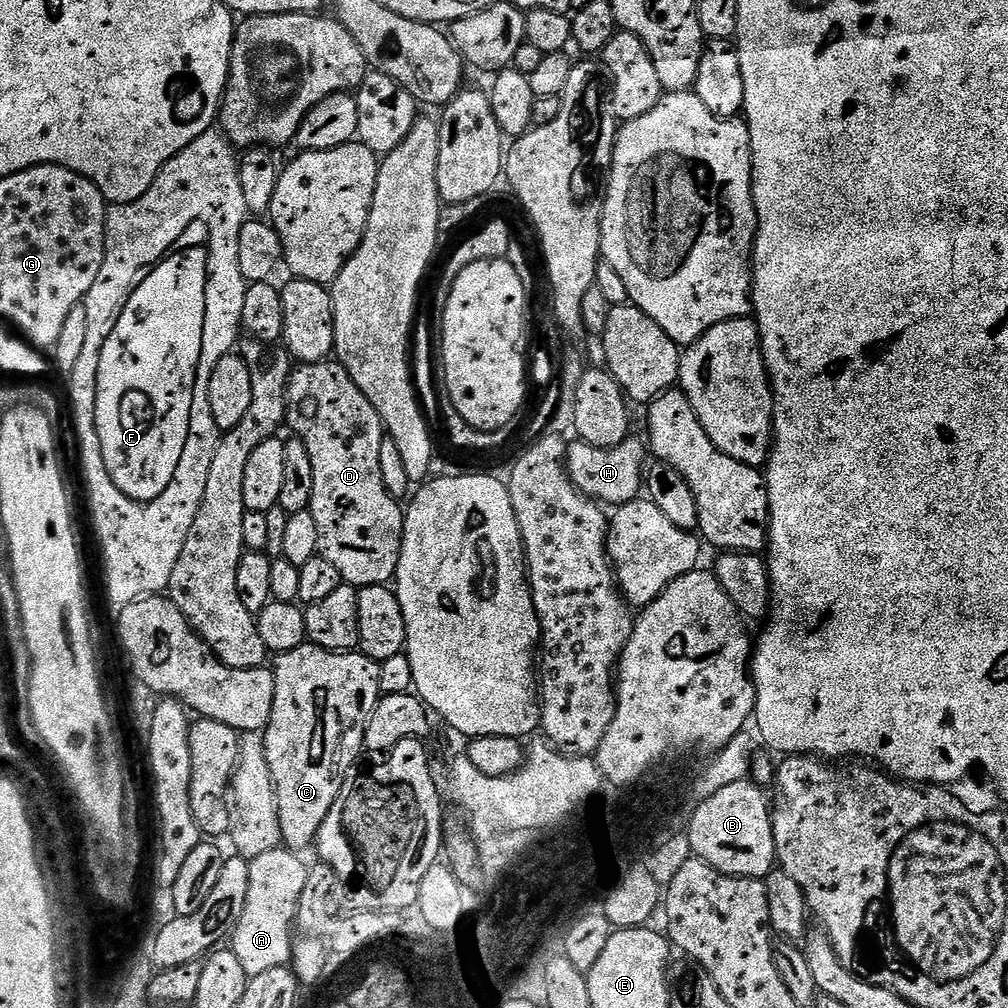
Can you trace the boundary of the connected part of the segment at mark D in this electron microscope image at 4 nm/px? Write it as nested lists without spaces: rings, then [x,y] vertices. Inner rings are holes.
[[[329,358],[327,360],[319,360],[316,364],[301,363],[299,366],[293,367],[292,374],[288,377],[288,415],[286,417],[286,424],[289,429],[292,427],[291,435],[295,437],[295,439],[301,440],[306,446],[306,450],[310,450],[310,463],[314,465],[314,494],[312,495],[312,506],[310,511],[314,518],[314,522],[318,526],[319,556],[326,558],[326,562],[332,563],[332,565],[338,569],[338,574],[343,583],[350,584],[357,590],[365,588],[366,586],[374,586],[375,584],[388,584],[396,575],[401,552],[405,551],[405,509],[402,507],[399,499],[391,496],[390,491],[388,491],[382,480],[379,454],[381,453],[382,442],[386,433],[384,431],[384,423],[380,420],[378,410],[374,410],[374,406],[370,406],[366,394],[362,394],[362,390],[358,390],[358,386],[354,386],[354,378],[350,378],[348,371],[346,371],[346,369],[335,359]]]

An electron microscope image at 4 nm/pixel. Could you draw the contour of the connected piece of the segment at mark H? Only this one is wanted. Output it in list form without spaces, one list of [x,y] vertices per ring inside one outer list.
[[[629,434],[621,444],[609,448],[590,446],[585,440],[576,438],[568,446],[568,477],[578,491],[586,493],[592,500],[599,500],[604,506],[619,506],[641,495],[642,465],[649,456],[647,443],[641,437],[639,440],[636,434]]]

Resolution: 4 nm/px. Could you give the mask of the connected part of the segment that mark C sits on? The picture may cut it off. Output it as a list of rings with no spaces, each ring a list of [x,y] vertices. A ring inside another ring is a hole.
[[[306,642],[300,648],[295,648],[289,652],[279,653],[275,657],[275,660],[276,689],[274,690],[274,706],[268,719],[268,727],[263,731],[265,758],[266,762],[269,763],[270,772],[273,776],[273,786],[276,787],[277,814],[278,822],[281,823],[281,838],[283,843],[289,849],[303,850],[302,848],[306,847],[307,844],[309,847],[315,841],[322,822],[326,822],[326,814],[330,814],[330,806],[334,806],[334,802],[338,798],[342,786],[349,783],[350,776],[347,776],[347,772],[351,770],[352,763],[359,758],[360,752],[363,753],[365,751],[364,735],[366,734],[368,719],[371,717],[376,704],[379,703],[382,697],[381,665],[377,661],[366,658],[358,650],[351,652],[331,652],[311,642]]]

